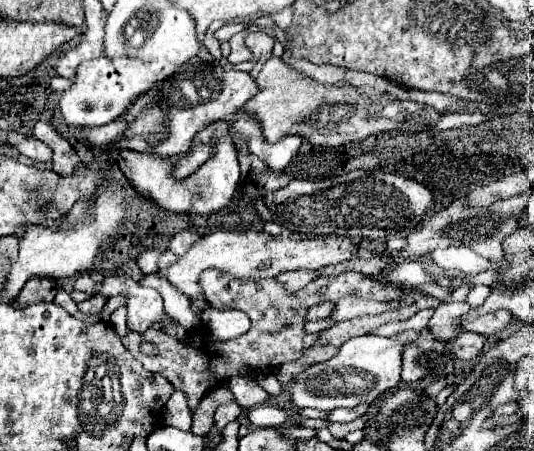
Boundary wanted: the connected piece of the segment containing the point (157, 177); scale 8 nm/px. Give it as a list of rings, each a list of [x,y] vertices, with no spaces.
[[[218,124],[218,128],[210,128],[210,132],[222,132],[218,138],[216,152],[198,172],[190,174],[186,180],[174,180],[170,176],[170,156],[154,156],[150,152],[134,152],[134,150],[122,150],[122,158],[126,162],[126,172],[132,180],[132,184],[140,190],[144,190],[152,200],[158,202],[160,208],[170,212],[192,212],[192,214],[206,214],[216,212],[228,206],[232,200],[232,194],[240,180],[240,168],[238,168],[238,152],[234,148],[234,142],[230,140],[230,132],[226,132],[226,124]]]

